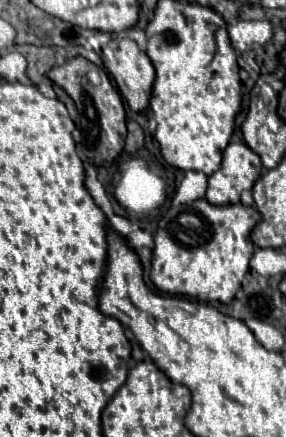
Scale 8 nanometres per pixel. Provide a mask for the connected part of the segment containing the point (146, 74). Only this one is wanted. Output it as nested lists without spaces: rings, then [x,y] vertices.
[[[111,37],[101,49],[101,59],[129,107],[133,111],[145,111],[155,79],[155,69],[147,53],[129,37]]]

